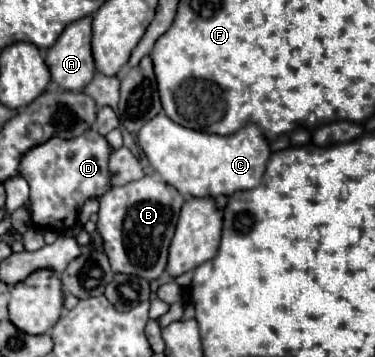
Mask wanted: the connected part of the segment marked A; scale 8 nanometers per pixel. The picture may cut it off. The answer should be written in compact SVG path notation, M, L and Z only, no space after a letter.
M91 16L71 22L57 42L45 52L51 80L65 90L85 88L93 74L95 62L91 54Z

